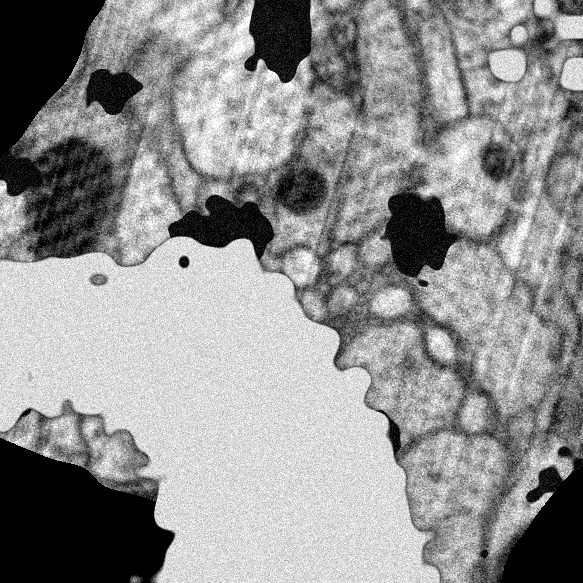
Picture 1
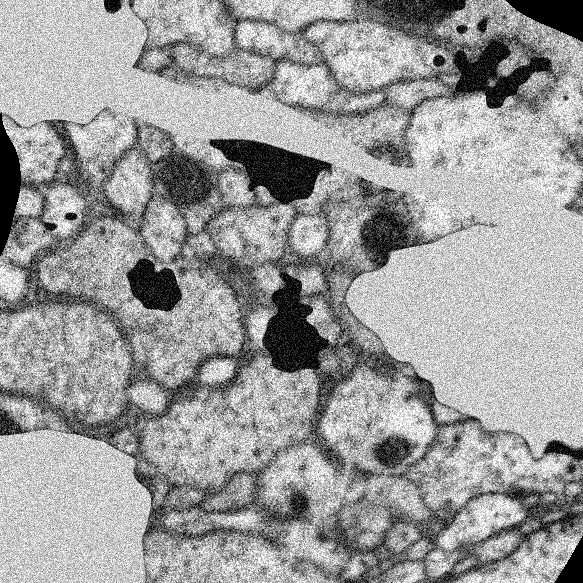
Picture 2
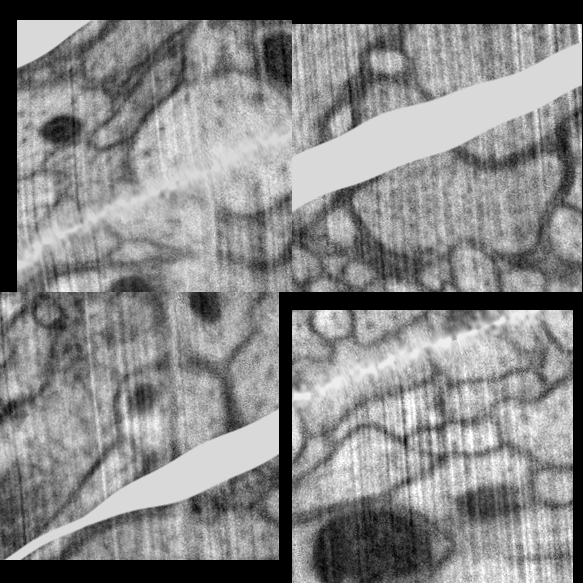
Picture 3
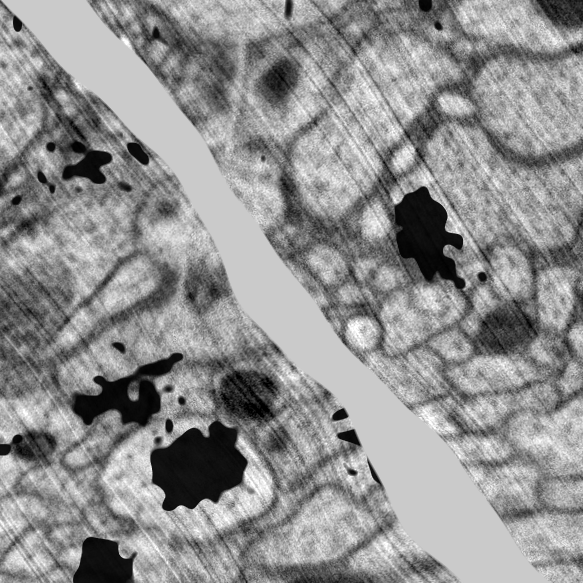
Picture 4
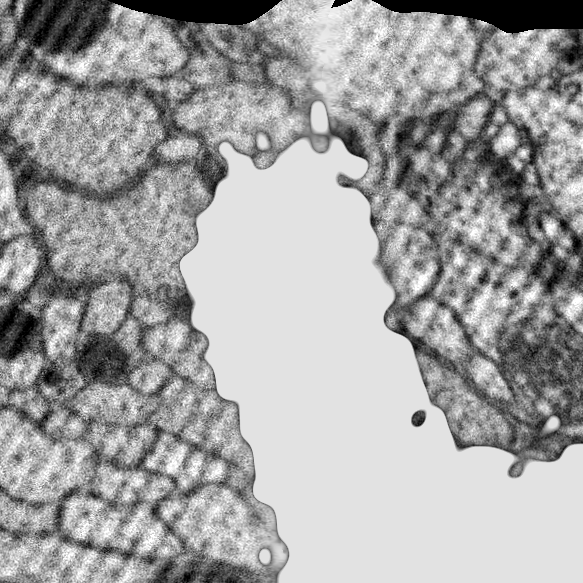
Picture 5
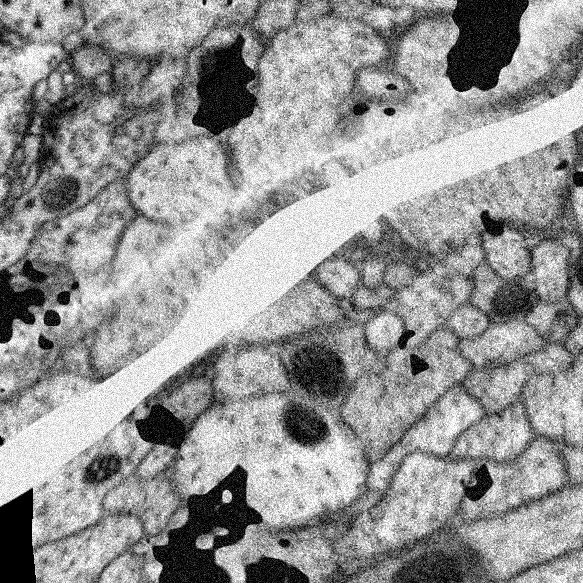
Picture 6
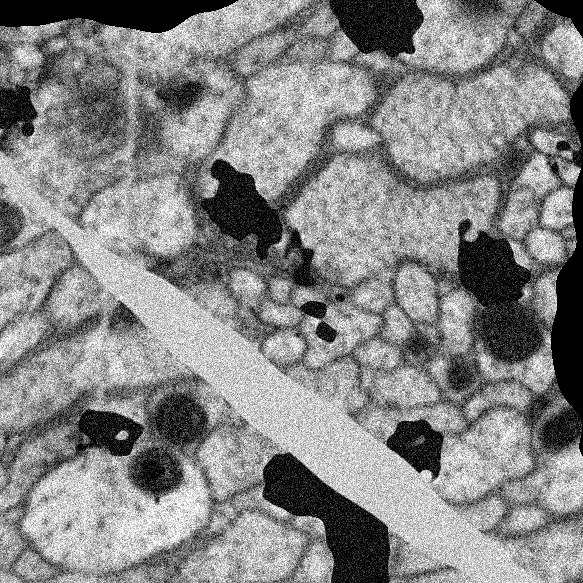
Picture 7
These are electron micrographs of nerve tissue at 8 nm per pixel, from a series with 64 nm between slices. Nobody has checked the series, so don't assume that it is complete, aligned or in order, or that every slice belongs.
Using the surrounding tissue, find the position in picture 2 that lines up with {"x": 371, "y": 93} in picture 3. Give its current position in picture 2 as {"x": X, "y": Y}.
{"x": 173, "y": 376}

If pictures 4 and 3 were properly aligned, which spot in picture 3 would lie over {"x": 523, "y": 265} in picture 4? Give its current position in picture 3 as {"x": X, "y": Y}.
{"x": 487, "y": 268}

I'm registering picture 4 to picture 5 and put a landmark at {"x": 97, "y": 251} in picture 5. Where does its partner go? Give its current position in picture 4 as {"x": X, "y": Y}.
{"x": 529, "y": 215}

